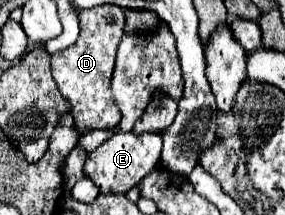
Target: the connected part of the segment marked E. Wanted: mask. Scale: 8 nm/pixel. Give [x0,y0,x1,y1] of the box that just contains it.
[84,131,162,193]

